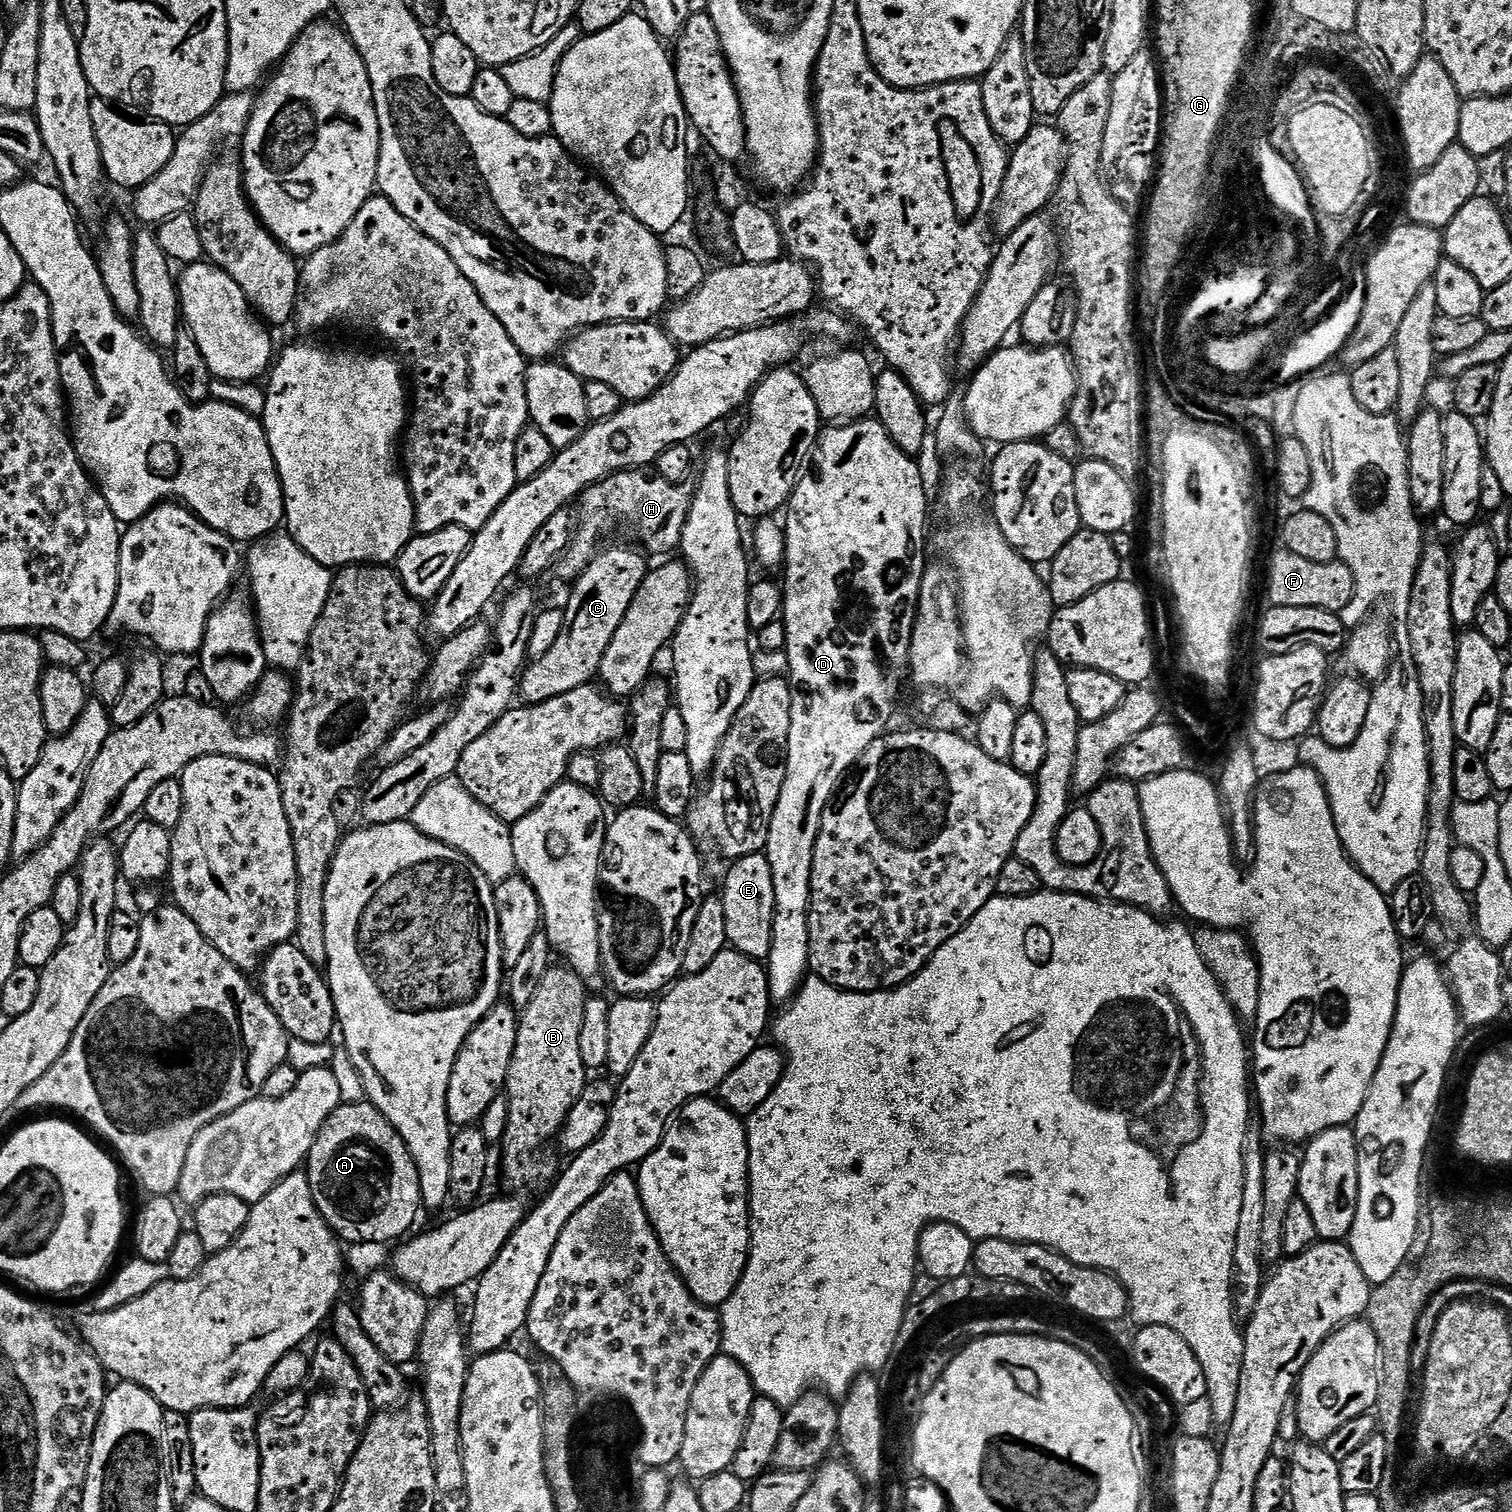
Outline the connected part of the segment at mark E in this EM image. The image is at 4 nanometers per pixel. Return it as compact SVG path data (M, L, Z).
M755 852L743 856L741 860L731 865L732 869L724 876L724 892L722 899L726 910L726 934L728 943L733 949L746 954L752 960L767 961L772 945L772 931L774 930L774 914L776 913L776 895L774 894L774 874L770 870L767 855Z

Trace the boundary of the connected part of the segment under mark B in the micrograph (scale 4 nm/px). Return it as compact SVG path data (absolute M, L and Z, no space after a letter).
M551 966L546 970L541 986L519 1017L518 1042L508 1071L506 1095L510 1106L510 1122L506 1126L502 1149L504 1148L504 1176L516 1188L536 1184L539 1180L551 1181L557 1175L558 1168L548 1161L543 1148L547 1146L548 1140L555 1141L559 1137L570 1110L578 1102L582 1090L590 1083L589 1069L585 1068L582 1054L578 1051L582 1018L586 1002L590 999L589 985L572 968L559 967Z

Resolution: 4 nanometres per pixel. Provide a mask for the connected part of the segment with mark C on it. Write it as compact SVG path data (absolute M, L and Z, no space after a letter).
M608 548L605 552L603 549L594 557L591 566L571 585L572 597L568 600L568 606L563 609L564 628L555 639L554 646L550 647L542 657L531 661L520 674L518 696L525 705L550 702L550 698L570 694L570 690L578 690L578 686L591 684L599 677L606 646L610 646L610 638L614 638L618 626L622 626L622 618L626 618L630 602L634 602L634 594L638 594L638 586L650 571L649 557L643 551L632 548Z

